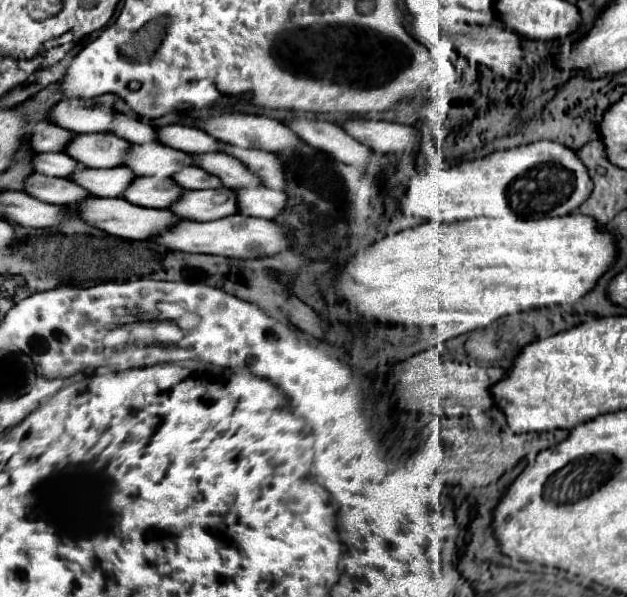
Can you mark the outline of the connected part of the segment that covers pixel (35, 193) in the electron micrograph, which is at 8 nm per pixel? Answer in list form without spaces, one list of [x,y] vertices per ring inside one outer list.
[[[32,173],[26,177],[24,193],[60,207],[74,207],[82,199],[90,197],[90,193],[84,191],[80,185],[70,183],[68,179],[52,179],[42,173]]]

